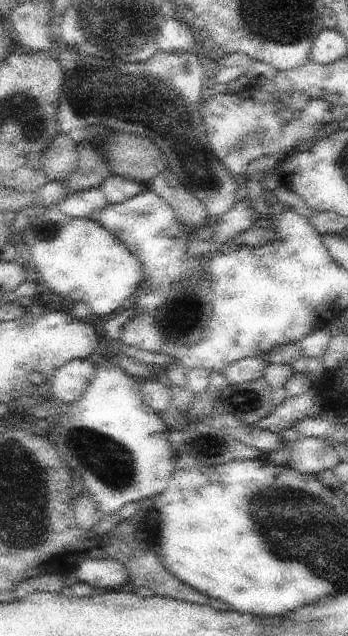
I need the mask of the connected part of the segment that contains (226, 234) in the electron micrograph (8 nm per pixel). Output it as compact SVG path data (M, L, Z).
M246 197L211 226L213 240L219 244L223 242L226 244L224 246L227 246L227 242L237 238L243 230L249 230L259 219L260 214Z

